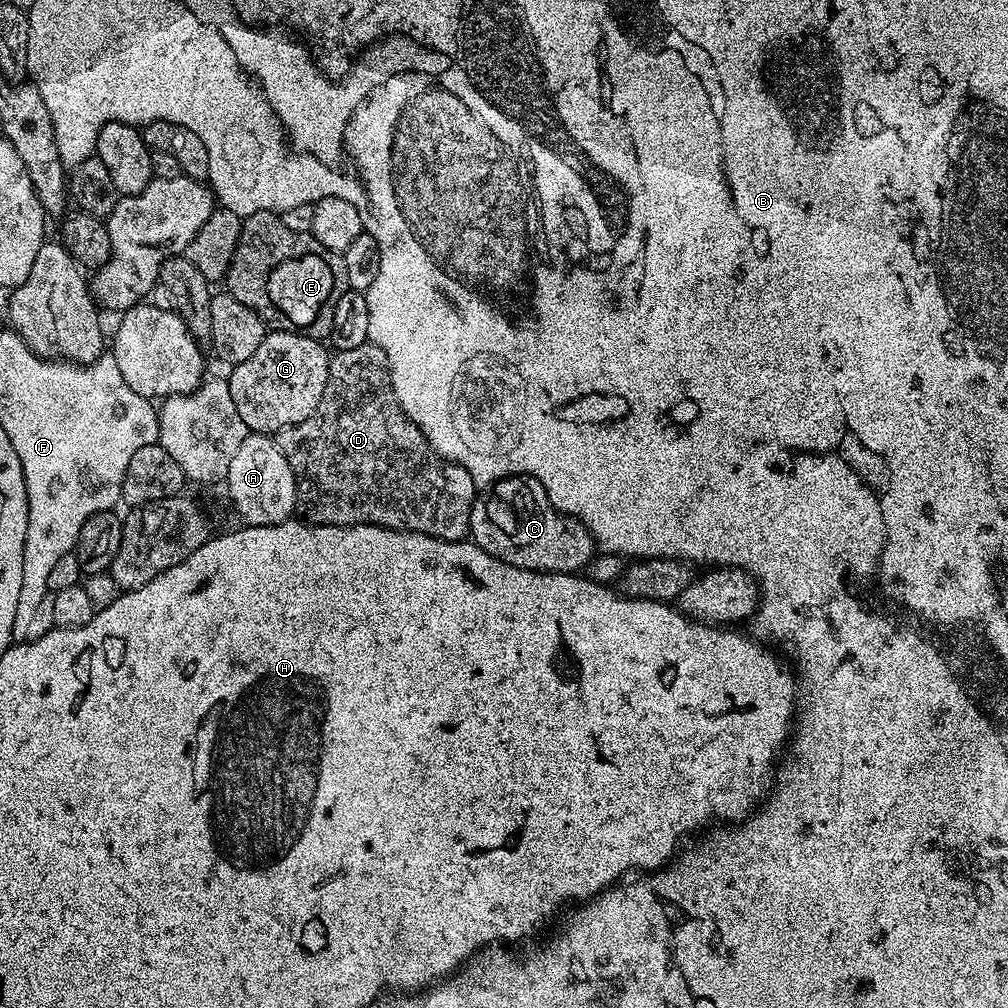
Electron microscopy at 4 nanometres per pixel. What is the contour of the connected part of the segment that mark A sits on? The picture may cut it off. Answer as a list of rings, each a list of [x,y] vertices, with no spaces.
[[[249,434],[230,458],[226,477],[228,496],[247,526],[274,526],[297,511],[296,475],[279,443],[268,434]]]

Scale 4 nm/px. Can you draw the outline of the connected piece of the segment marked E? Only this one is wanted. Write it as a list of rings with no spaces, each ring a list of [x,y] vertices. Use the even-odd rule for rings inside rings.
[[[315,240],[312,248],[292,252],[284,260],[276,260],[264,276],[264,296],[268,296],[268,312],[261,318],[265,325],[282,332],[299,332],[313,338],[327,338],[334,322],[334,306],[348,288],[348,279],[341,253],[326,250]],[[320,324],[320,328],[316,328]]]

